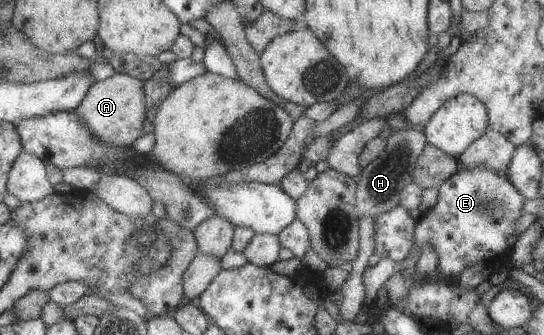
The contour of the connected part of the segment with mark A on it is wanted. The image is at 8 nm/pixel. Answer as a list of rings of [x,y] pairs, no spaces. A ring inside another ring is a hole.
[[[115,73],[102,81],[96,81],[86,98],[75,108],[76,114],[86,122],[90,132],[104,144],[114,146],[128,146],[144,136],[146,124],[146,94],[144,83],[130,75]]]

